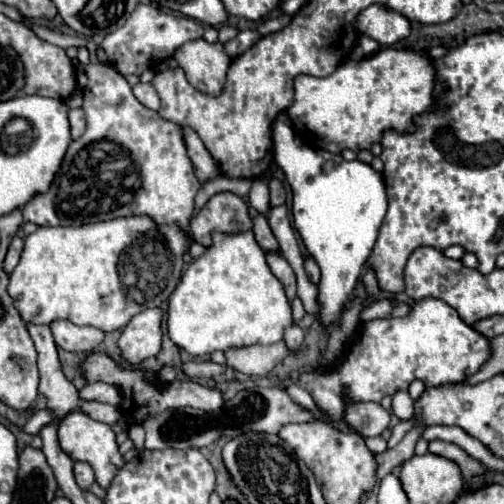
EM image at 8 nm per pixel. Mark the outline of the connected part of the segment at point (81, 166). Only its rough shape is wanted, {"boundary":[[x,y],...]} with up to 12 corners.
{"boundary":[[86,65],[86,133],[22,207],[48,227],[150,215],[188,229],[182,125]]}

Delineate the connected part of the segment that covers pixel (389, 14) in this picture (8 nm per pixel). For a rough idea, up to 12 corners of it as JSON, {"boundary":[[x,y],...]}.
{"boundary":[[384,5],[358,15],[360,33],[386,47],[412,31],[404,15]]}

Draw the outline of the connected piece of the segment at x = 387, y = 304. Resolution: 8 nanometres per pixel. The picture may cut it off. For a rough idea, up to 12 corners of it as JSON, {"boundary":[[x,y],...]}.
{"boundary":[[380,299],[360,313],[362,321],[386,319],[394,309],[394,299]]}

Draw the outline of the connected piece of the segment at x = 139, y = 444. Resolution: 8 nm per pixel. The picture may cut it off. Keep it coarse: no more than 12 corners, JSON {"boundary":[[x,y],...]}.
{"boundary":[[142,425],[130,427],[128,437],[136,451],[144,449],[144,429]]}

